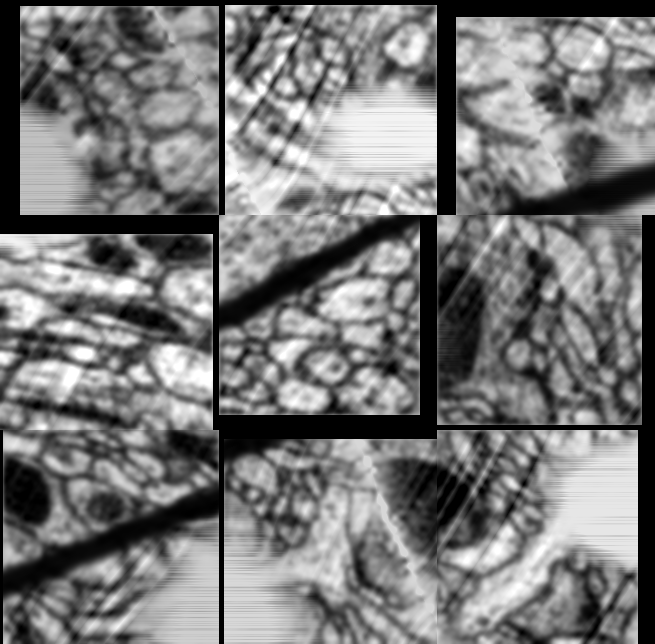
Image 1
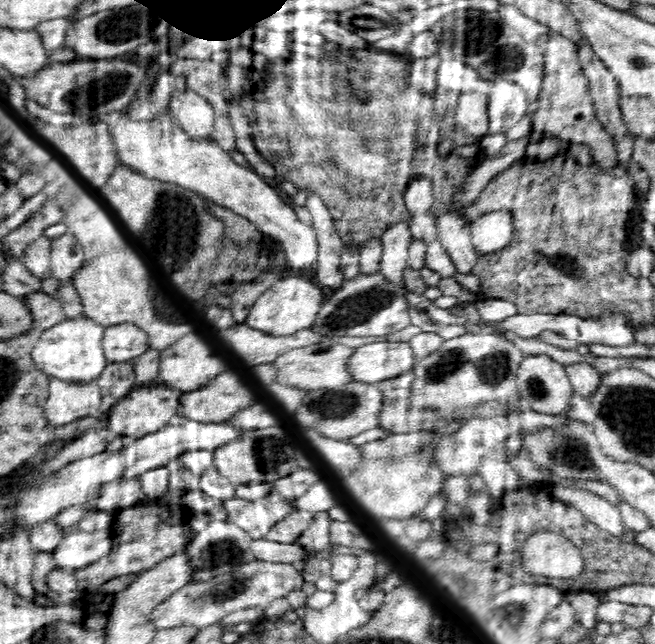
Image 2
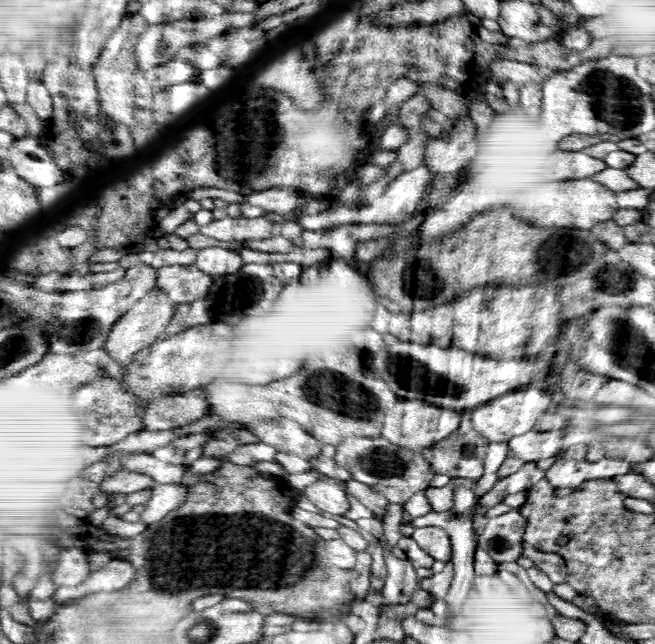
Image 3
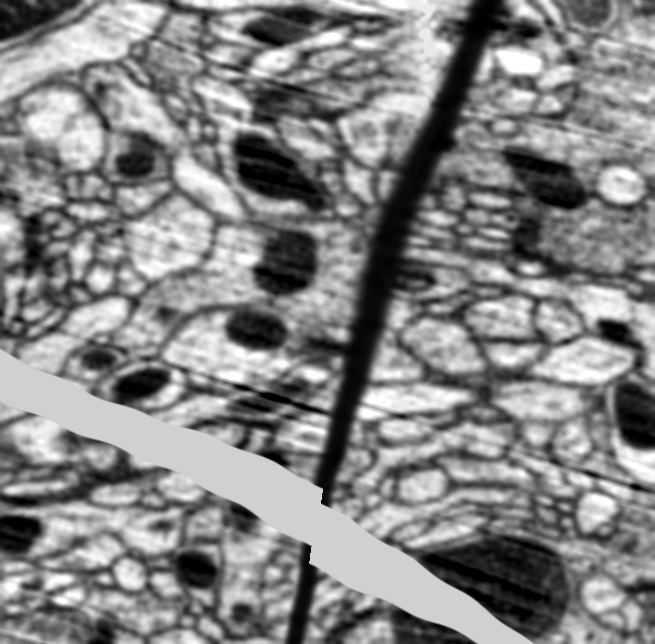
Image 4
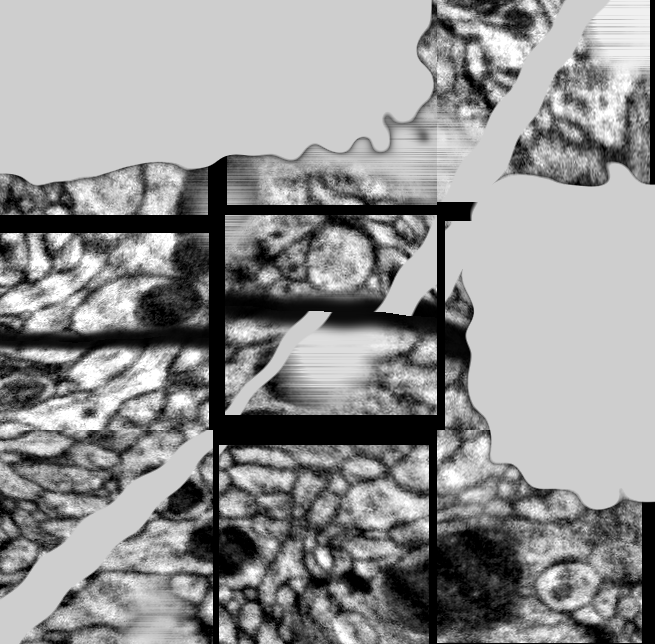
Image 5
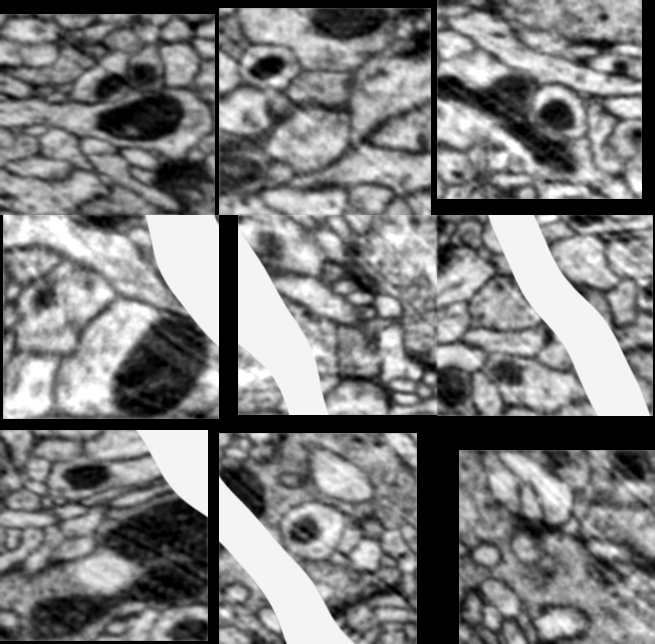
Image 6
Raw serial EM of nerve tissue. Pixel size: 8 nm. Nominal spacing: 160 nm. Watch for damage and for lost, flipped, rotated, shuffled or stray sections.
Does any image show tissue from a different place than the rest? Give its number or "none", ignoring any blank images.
none

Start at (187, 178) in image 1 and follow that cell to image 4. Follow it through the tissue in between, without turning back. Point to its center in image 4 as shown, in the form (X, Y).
(174, 238)

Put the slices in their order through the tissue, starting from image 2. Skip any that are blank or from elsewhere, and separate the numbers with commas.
2, 6, 5, 4, 3, 1

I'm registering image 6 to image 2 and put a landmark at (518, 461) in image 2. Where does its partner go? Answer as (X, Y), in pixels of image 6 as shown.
(526, 166)

